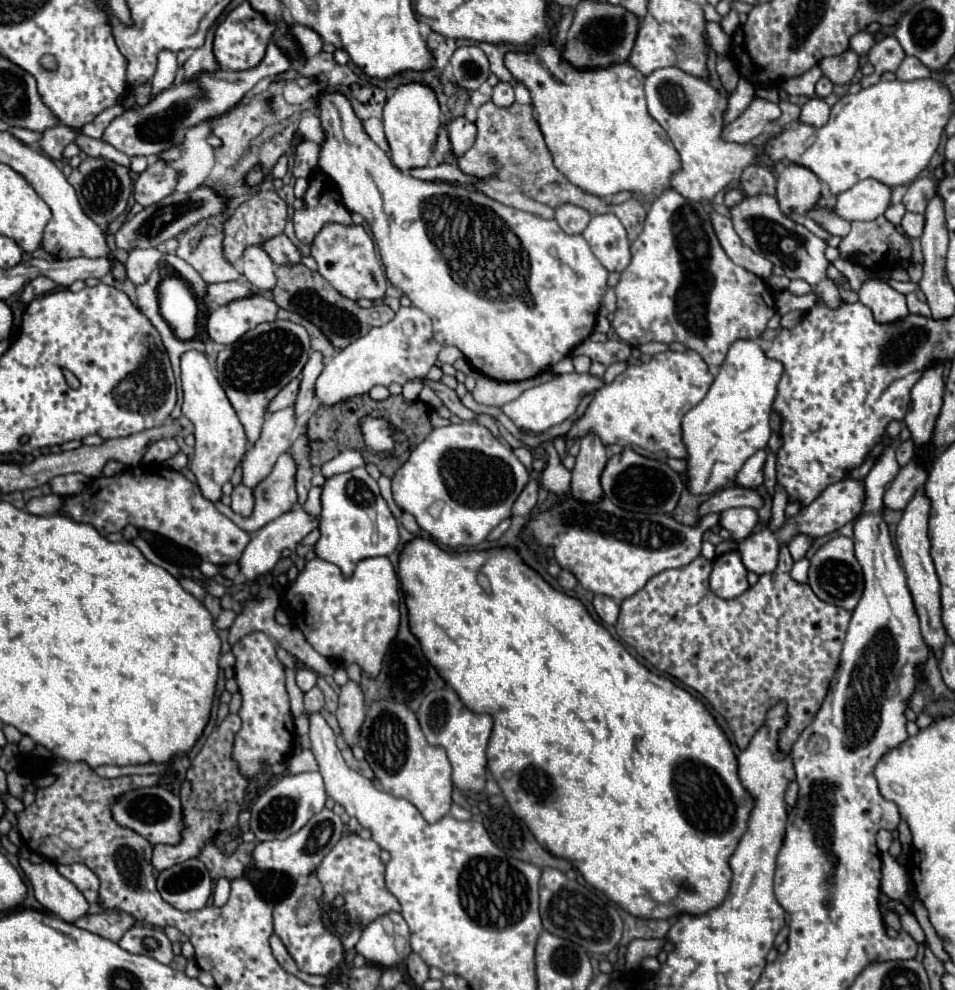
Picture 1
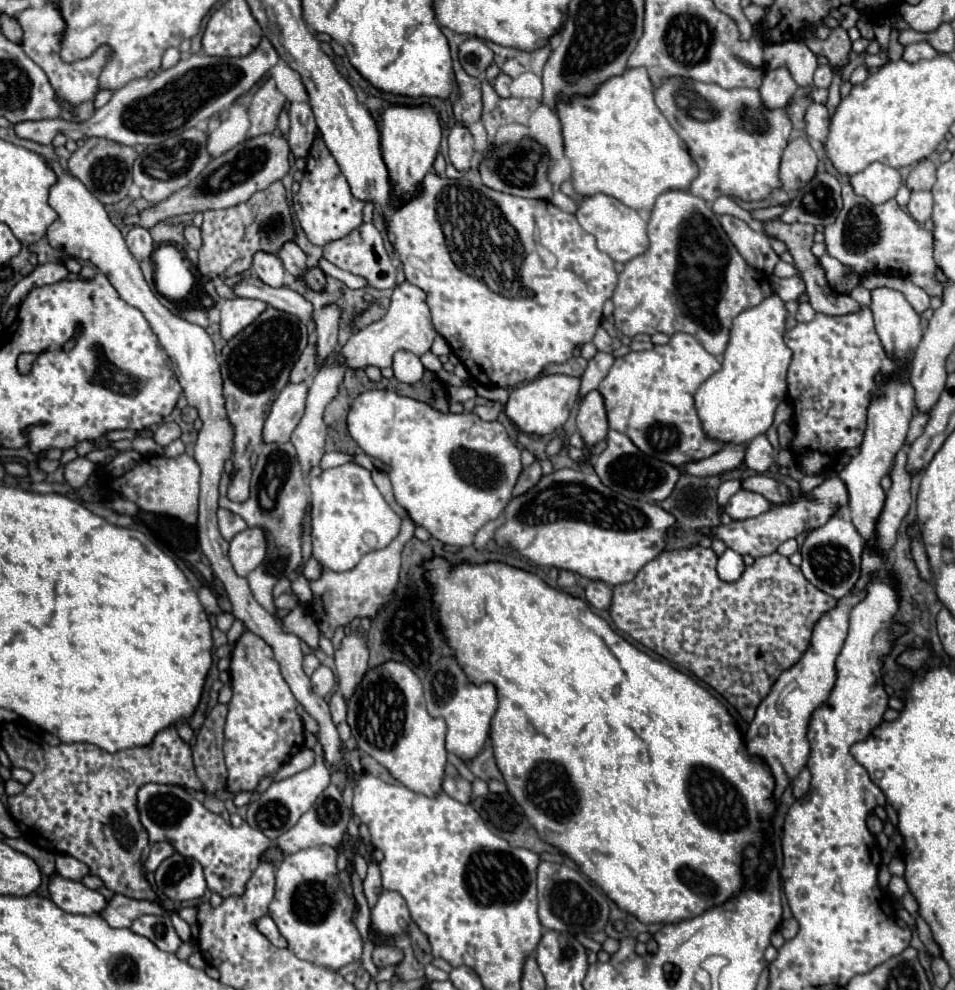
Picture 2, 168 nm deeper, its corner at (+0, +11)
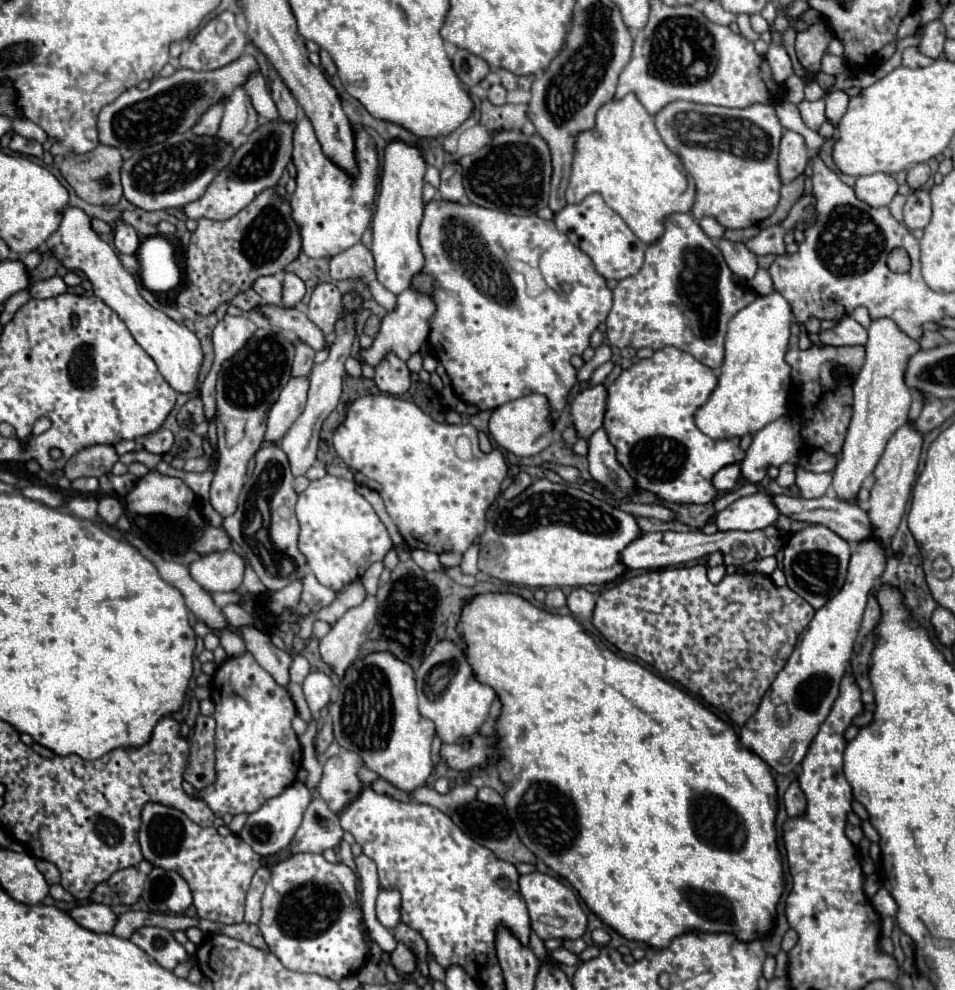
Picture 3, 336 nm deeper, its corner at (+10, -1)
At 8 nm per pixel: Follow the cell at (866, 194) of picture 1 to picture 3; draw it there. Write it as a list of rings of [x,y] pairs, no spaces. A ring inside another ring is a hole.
[[[869,174],[869,176],[859,176],[855,182],[855,196],[869,204],[871,208],[879,206],[889,206],[893,196],[897,194],[897,182],[889,174]]]

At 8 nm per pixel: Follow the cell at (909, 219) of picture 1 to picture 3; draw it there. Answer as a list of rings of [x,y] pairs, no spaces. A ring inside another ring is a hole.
[[[921,188],[921,190],[907,196],[903,216],[905,216],[905,224],[907,224],[909,230],[925,228],[929,224],[931,200],[929,200],[929,190],[927,188]]]

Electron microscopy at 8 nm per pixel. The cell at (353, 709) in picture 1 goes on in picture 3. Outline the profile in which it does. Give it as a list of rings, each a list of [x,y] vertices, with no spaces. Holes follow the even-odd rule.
[[[367,596],[361,606],[349,608],[345,616],[331,628],[331,632],[319,640],[323,662],[329,664],[339,678],[343,678],[345,670],[359,658],[359,650],[375,624],[375,610],[377,600]]]

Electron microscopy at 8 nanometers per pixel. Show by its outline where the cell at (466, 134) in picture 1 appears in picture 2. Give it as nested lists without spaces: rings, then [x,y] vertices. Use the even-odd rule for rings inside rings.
[[[455,124],[449,132],[449,160],[457,170],[469,170],[471,158],[475,154],[473,136],[463,124]]]

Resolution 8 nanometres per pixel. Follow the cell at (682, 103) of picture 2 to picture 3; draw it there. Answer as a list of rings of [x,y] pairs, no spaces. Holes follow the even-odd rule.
[[[675,100],[655,116],[655,126],[695,180],[693,218],[715,216],[725,228],[747,228],[769,218],[779,202],[777,152],[783,128],[773,104],[725,108]]]

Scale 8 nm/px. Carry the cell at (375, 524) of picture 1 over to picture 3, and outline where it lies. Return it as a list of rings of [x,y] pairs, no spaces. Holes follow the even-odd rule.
[[[327,474],[299,494],[295,512],[301,524],[299,550],[307,558],[315,578],[335,592],[359,580],[371,564],[381,562],[389,548],[393,548],[387,528],[371,504],[355,490],[355,482]]]

